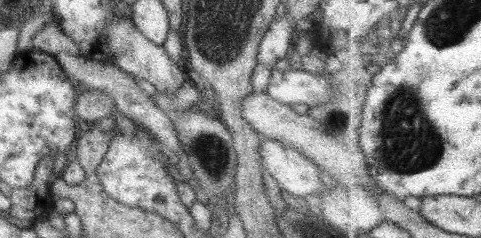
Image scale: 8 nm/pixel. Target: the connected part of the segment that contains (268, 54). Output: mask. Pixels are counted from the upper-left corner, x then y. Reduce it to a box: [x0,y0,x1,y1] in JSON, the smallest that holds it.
[256,16,294,68]

